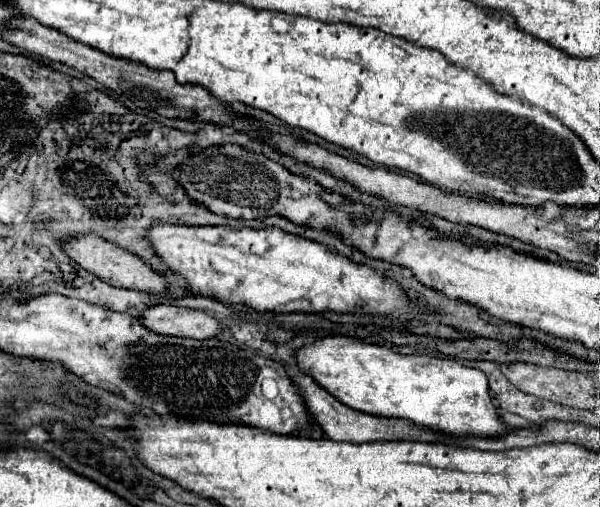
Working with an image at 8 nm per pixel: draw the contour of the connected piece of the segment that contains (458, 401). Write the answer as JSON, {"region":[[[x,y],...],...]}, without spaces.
{"region":[[[322,336],[296,350],[298,366],[342,404],[376,416],[408,418],[452,436],[498,436],[508,430],[492,406],[484,372],[448,358],[406,356],[350,336]]]}

